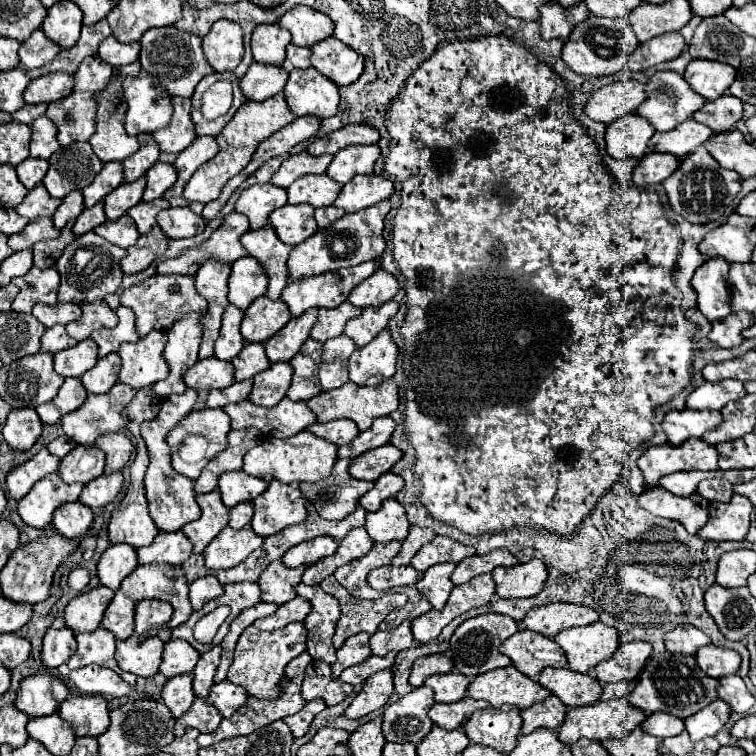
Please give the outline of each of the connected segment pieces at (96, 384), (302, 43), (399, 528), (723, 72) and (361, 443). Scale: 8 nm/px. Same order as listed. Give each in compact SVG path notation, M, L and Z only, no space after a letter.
M109 353L97 361L93 369L89 369L81 381L83 387L89 393L107 393L119 379L119 369L121 369L121 359L117 353Z
M295 5L291 11L287 11L279 19L279 25L289 29L293 43L299 47L311 47L313 43L331 37L335 27L327 15L305 5Z
M387 499L379 511L367 513L365 529L379 543L403 541L409 533L407 513L395 499Z
M693 59L685 69L687 83L707 101L721 97L735 79L735 69L719 61Z
M377 417L367 431L359 433L359 435L351 441L351 445L339 447L337 455L339 455L339 457L357 457L359 453L365 453L365 451L369 451L369 449L381 447L381 445L389 443L393 429L395 429L395 421L393 421L391 417Z

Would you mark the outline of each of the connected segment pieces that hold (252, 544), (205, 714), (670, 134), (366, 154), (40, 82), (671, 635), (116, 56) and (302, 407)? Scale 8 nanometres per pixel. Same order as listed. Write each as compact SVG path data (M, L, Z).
M247 525L241 531L233 531L231 527L225 527L203 551L205 567L209 571L221 571L231 569L243 563L259 545L263 543L263 537L257 537L253 529Z
M195 699L191 709L177 719L175 723L175 737L179 737L181 733L185 733L187 727L193 727L201 733L209 733L209 731L215 731L221 723L221 713L209 705L205 699Z
M689 119L677 125L677 129L655 133L653 139L649 141L649 151L665 151L683 159L689 153L693 153L693 149L701 147L711 135L713 131L707 125L701 125L695 119Z
M351 145L333 155L331 165L327 167L327 175L345 185L349 183L355 175L371 175L373 173L373 163L379 157L379 147L377 145Z
M57 71L57 73L43 75L39 79L33 79L27 85L27 89L23 93L23 99L29 105L35 105L35 103L53 103L53 101L63 99L71 91L73 91L73 75Z
M679 625L665 633L665 647L669 653L689 653L695 655L701 645L711 645L711 639L693 625Z
M109 35L99 45L99 57L111 67L121 67L135 63L139 59L139 49L139 43L119 43L113 35Z
M281 399L275 407L257 407L251 401L225 405L231 429L255 427L267 437L293 437L315 423L313 411L303 401Z

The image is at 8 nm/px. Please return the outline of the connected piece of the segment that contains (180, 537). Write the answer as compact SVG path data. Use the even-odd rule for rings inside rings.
M161 531L151 545L137 549L139 565L167 563L167 565L179 567L189 559L189 555L191 555L191 543L181 531L175 531L175 533Z

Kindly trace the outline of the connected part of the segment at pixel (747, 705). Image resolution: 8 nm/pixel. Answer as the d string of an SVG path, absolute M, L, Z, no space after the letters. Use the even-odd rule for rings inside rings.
M739 675L721 677L717 693L735 713L741 713L741 715L745 715L755 705L753 695L749 693L749 689L745 687L745 681Z

